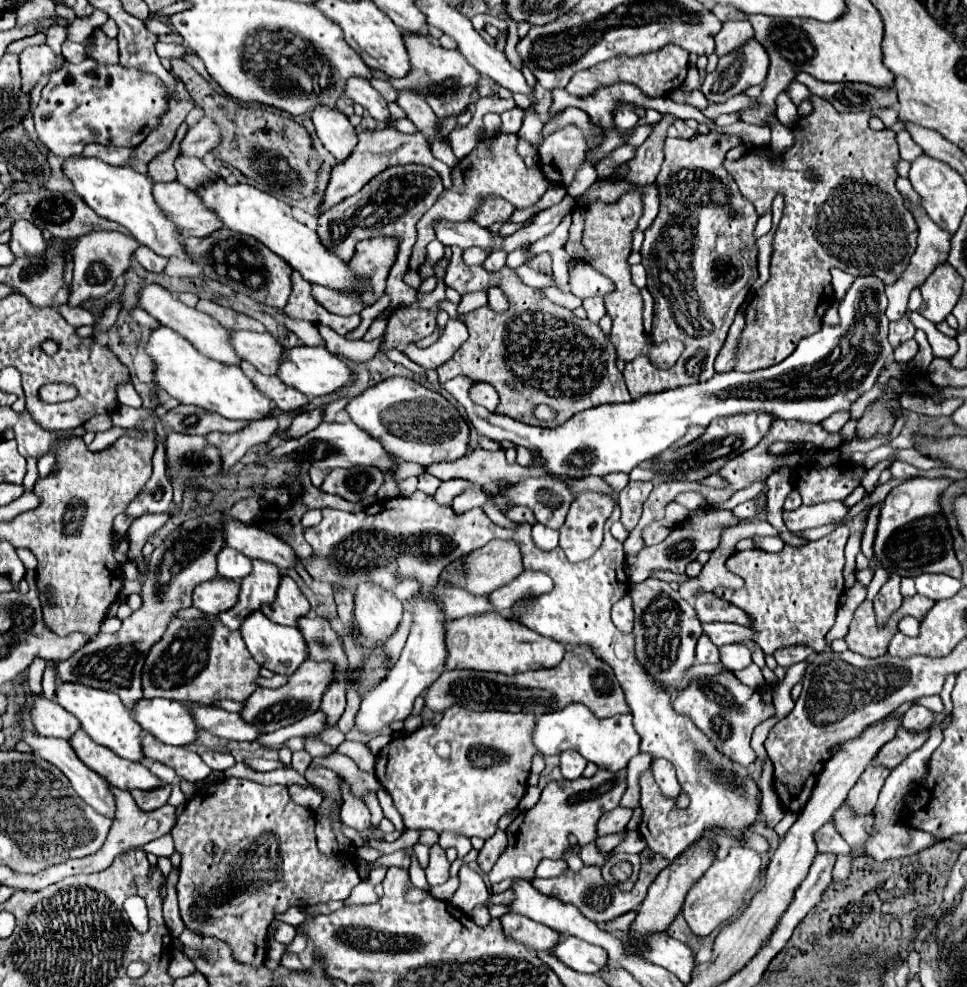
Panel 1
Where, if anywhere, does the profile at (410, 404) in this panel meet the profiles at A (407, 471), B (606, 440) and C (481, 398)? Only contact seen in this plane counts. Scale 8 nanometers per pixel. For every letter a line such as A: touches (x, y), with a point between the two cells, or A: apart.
A: touches (414, 462)
B: touches (465, 416)
C: apart

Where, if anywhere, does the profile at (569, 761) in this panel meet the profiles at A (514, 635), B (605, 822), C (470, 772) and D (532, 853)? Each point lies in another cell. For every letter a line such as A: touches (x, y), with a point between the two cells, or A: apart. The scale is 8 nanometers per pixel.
A: apart
B: apart
C: apart
D: touches (572, 779)

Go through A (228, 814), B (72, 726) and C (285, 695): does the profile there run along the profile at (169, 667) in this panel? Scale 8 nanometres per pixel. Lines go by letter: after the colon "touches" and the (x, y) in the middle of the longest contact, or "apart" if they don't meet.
A: apart
B: apart
C: touches (250, 694)

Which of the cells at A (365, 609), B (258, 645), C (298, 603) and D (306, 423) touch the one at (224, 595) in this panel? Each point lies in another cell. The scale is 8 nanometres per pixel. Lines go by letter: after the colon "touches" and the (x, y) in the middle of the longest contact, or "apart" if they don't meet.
A: apart
B: apart
C: apart
D: apart

